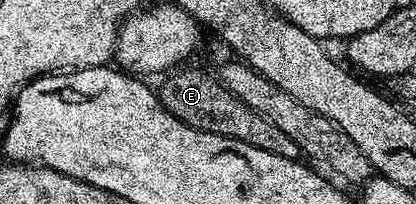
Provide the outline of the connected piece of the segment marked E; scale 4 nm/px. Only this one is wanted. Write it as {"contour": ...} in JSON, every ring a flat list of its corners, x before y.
{"contour":[[179,68,168,73,162,79,163,87,158,87,157,90,159,101,170,114,177,116,177,120,201,132,213,132,217,136,253,144,253,148,265,148,265,152,273,152,277,156,293,159,300,157,300,148,292,138,285,136,285,132,281,132,281,128,277,128,269,119,263,118,257,112,253,112,253,108,237,100,223,87,223,83,214,73,206,74,203,70,183,69,187,68]]}

